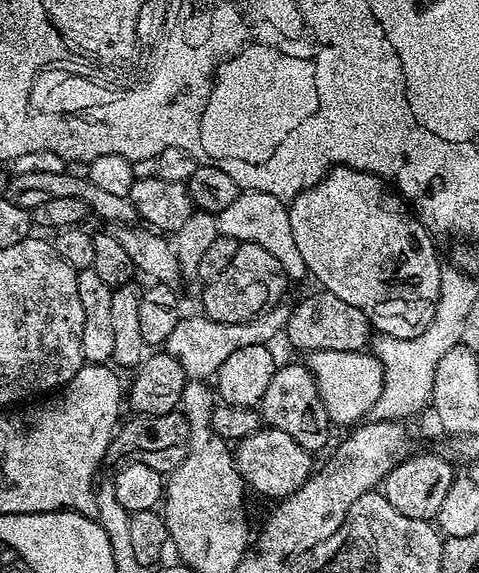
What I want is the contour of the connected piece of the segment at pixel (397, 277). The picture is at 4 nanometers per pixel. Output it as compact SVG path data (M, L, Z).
M332 168L321 182L290 201L287 213L289 226L293 226L293 239L301 250L301 258L305 258L308 273L316 276L326 291L337 294L341 302L357 306L376 333L404 340L417 338L417 334L429 326L444 269L439 265L439 256L431 241L434 239L426 226L409 211L402 195L386 180L356 168Z

